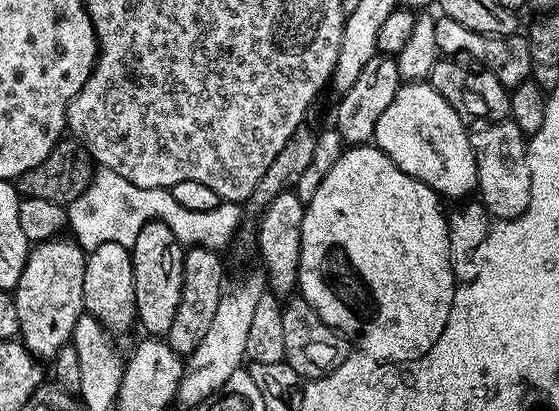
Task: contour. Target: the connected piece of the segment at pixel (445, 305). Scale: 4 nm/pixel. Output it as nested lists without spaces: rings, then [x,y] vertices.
[[[369,143],[346,148],[331,171],[328,171],[327,177],[323,179],[313,200],[306,204],[301,228],[301,254],[299,255],[299,275],[297,276],[300,296],[305,297],[307,303],[311,303],[311,307],[315,307],[315,311],[319,315],[319,319],[323,319],[323,323],[327,323],[338,333],[345,334],[356,344],[358,341],[361,344],[360,352],[373,357],[376,361],[382,363],[417,361],[423,355],[427,355],[427,351],[431,351],[431,347],[435,347],[439,335],[443,335],[443,331],[447,327],[447,319],[453,306],[453,292],[456,291],[459,282],[453,273],[451,251],[449,250],[449,222],[446,210],[441,210],[441,204],[443,204],[442,198],[431,186],[404,173],[387,153],[381,152],[380,149]]]

